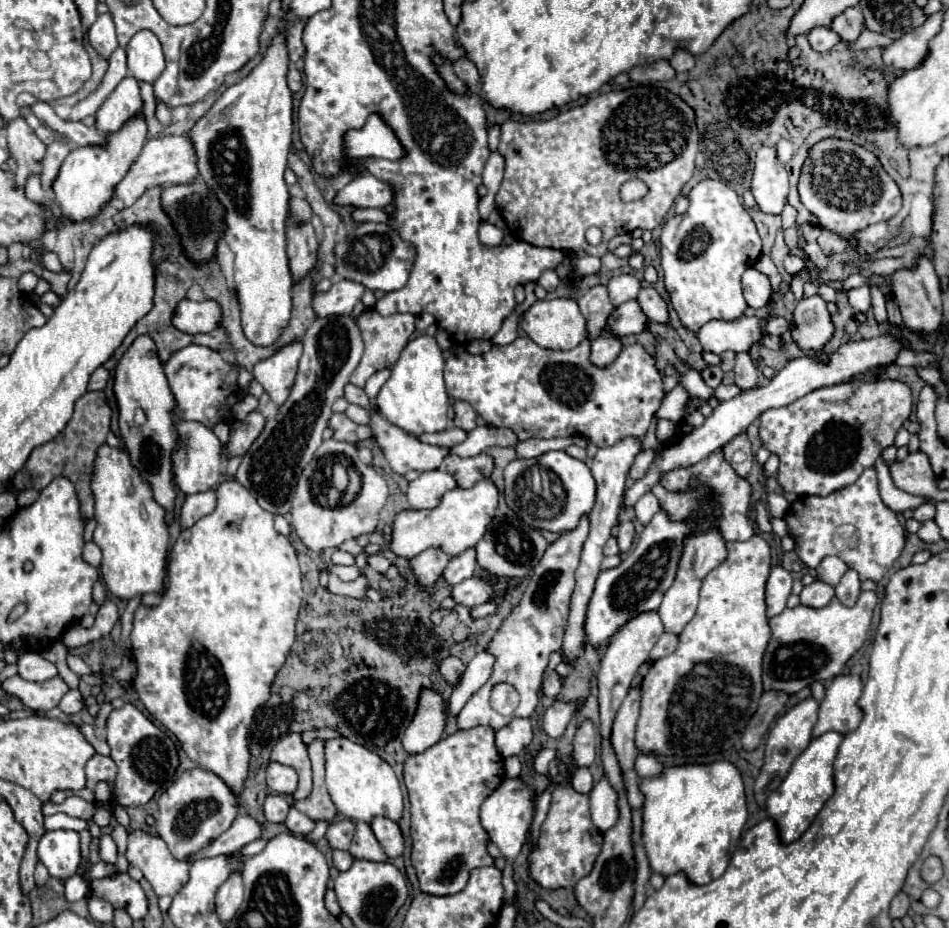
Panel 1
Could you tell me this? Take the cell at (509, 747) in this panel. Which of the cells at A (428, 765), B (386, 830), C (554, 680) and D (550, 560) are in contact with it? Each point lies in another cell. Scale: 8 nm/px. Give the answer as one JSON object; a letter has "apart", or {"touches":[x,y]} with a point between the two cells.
{"A":{"touches":[495,746]},"B":"apart","C":"apart","D":{"touches":[510,721]}}

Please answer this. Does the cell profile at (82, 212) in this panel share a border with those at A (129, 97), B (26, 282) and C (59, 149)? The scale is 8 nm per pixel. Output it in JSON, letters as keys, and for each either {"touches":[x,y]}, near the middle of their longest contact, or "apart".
{"A":{"touches":[124,123]},"B":"apart","C":{"touches":[60,169]}}

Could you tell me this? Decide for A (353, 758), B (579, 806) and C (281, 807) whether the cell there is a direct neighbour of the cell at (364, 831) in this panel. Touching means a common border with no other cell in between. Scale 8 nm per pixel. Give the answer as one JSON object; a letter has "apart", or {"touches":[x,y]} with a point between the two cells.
{"A":{"touches":[362,820]},"B":"apart","C":"apart"}

